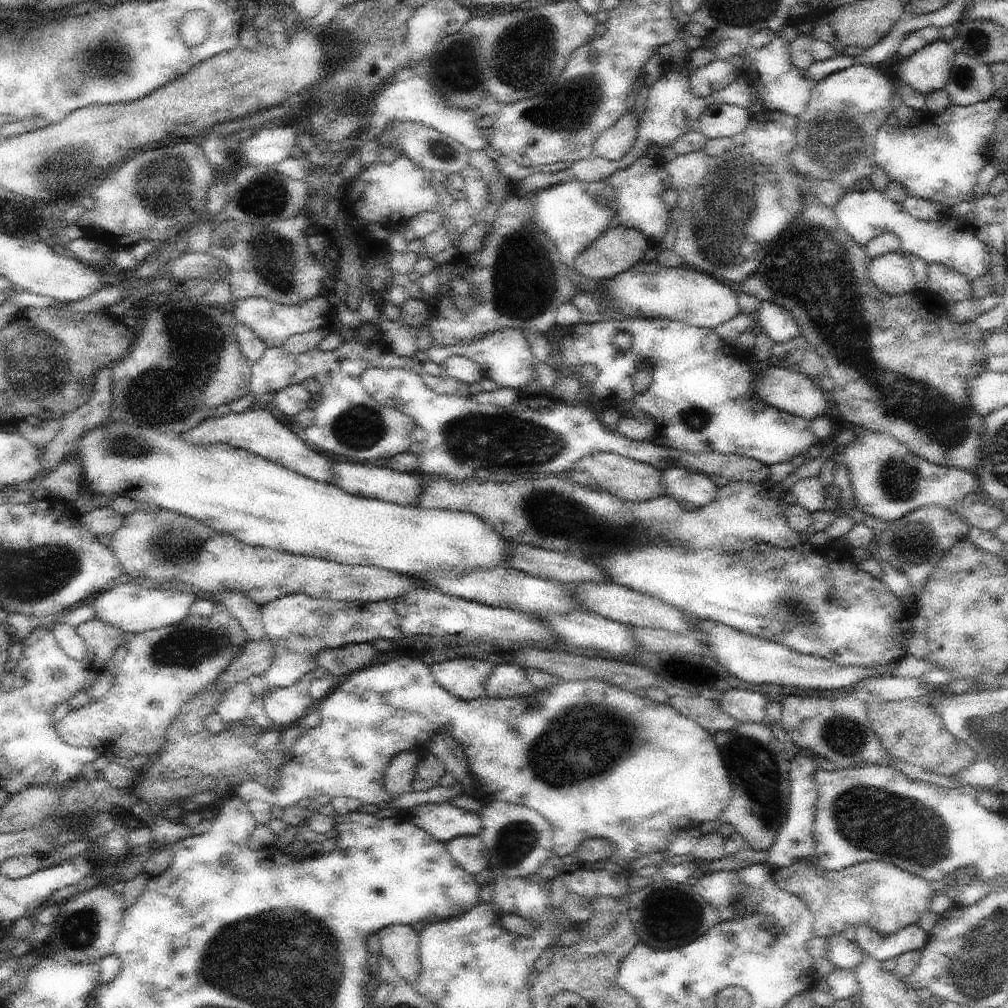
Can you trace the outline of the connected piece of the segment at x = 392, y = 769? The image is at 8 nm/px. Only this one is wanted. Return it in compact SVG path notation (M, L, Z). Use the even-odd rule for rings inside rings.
M402 751L391 760L384 780L387 791L393 799L413 790L420 761L418 754L412 751Z

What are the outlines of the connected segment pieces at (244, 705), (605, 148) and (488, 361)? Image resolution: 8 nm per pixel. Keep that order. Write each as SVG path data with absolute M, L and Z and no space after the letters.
M247 681L239 682L219 701L215 712L229 725L246 721L248 709L255 698L250 684Z
M632 110L622 115L612 128L602 132L596 139L593 155L611 161L625 157L634 148L637 139L638 115L638 111Z
M502 329L485 336L483 339L471 342L443 347L442 345L432 345L426 350L429 360L436 364L443 364L454 355L462 355L470 360L476 361L483 370L484 377L492 378L500 387L512 387L526 394L528 382L534 382L538 379L536 364L538 363L530 348L525 332L520 329Z

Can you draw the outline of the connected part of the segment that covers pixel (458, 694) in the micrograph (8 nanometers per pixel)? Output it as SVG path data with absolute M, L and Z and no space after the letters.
M454 658L431 666L436 682L456 698L473 701L487 696L486 685L496 665L476 658Z

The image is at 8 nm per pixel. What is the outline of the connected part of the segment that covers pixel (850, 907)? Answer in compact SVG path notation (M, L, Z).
M799 860L783 869L772 869L777 885L797 896L808 907L813 916L814 934L827 939L836 933L843 933L848 924L857 928L860 923L868 923L882 936L894 936L905 926L918 923L919 918L928 912L932 898L939 892L932 889L930 882L921 876L905 871L884 861L862 861L841 871L829 871L822 866L815 867L807 860Z

